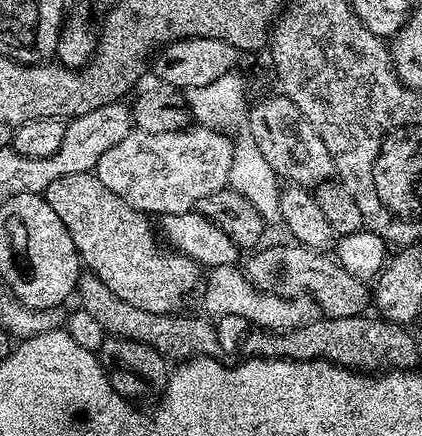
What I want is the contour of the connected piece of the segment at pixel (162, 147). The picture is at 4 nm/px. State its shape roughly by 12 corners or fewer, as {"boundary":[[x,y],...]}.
{"boundary":[[203,125],[131,130],[96,174],[150,217],[229,181],[233,142]]}

